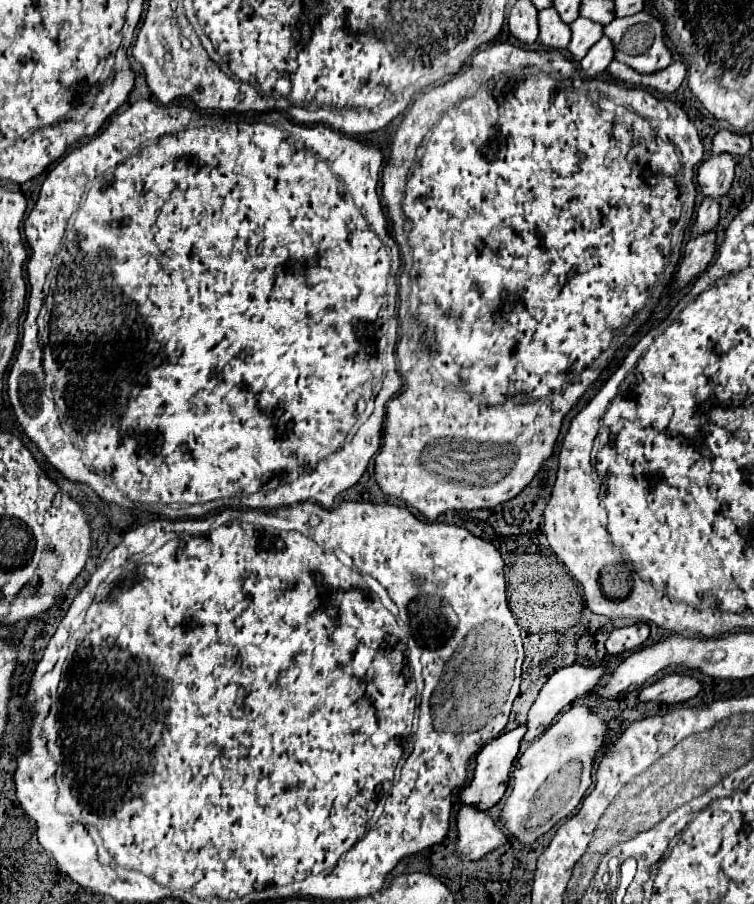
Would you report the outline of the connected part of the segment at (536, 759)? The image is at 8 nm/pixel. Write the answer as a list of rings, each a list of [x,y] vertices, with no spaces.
[[[572,704],[562,712],[560,718],[516,760],[512,770],[514,782],[500,814],[500,824],[506,834],[530,844],[546,834],[558,820],[566,818],[580,804],[592,784],[592,768],[606,736],[608,724],[586,704]]]

